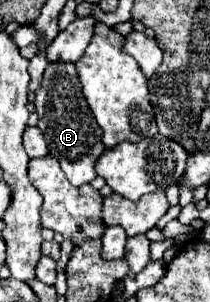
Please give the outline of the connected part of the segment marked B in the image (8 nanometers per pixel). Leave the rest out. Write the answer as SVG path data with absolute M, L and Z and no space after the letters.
M72 62L48 64L44 78L40 82L40 88L34 92L34 104L36 104L36 114L38 114L38 128L46 136L50 156L58 158L66 178L74 186L92 182L96 178L94 164L106 146L102 144L102 130L96 124L90 108L86 106L86 98L78 82L76 66Z

